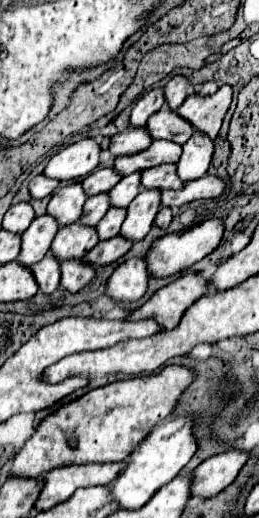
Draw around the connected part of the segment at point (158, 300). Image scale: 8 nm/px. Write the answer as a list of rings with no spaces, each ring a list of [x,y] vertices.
[[[198,274],[180,276],[178,280],[154,292],[150,300],[146,300],[140,308],[132,310],[128,320],[152,318],[162,326],[162,330],[172,330],[180,322],[184,310],[206,292],[208,292],[208,282]]]

